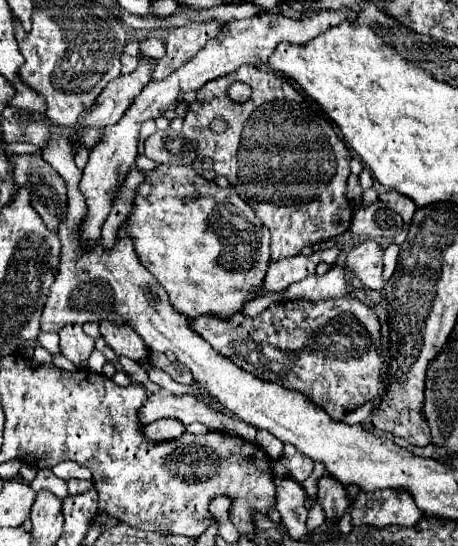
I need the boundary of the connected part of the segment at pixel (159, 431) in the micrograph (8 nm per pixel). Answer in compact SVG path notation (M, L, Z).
M175 418L155 420L147 426L149 440L171 440L171 438L179 438L183 432L185 432L185 424Z

